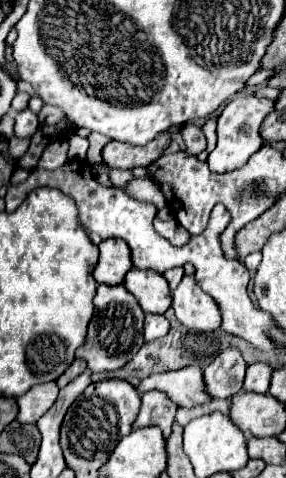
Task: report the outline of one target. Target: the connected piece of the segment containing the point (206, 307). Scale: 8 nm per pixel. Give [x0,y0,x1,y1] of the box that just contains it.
[172,276,222,332]

